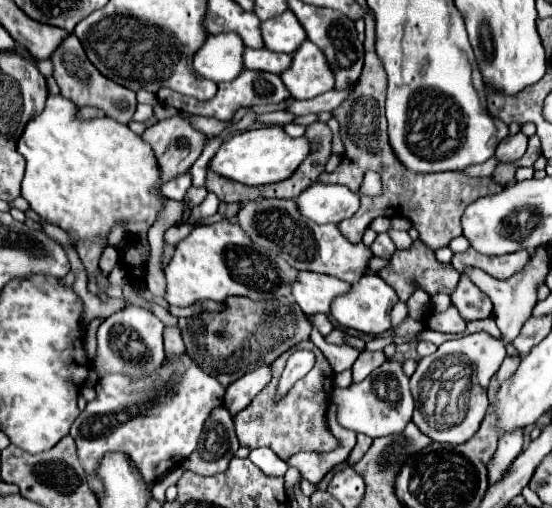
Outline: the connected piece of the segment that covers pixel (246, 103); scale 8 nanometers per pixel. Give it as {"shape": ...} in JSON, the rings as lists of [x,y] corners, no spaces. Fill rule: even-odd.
{"shape":[[[244,69],[240,73],[238,79],[230,81],[230,83],[218,83],[218,93],[212,97],[212,101],[198,101],[194,97],[186,97],[186,95],[180,95],[172,89],[160,89],[156,93],[158,101],[164,103],[164,105],[170,105],[186,115],[202,115],[202,117],[214,117],[214,119],[220,119],[224,123],[232,121],[232,117],[236,115],[238,109],[246,107],[254,107],[254,105],[268,105],[268,103],[280,103],[280,101],[286,101],[290,97],[290,91],[286,91],[286,85],[282,83],[282,79],[274,73],[266,73],[266,71],[250,71],[250,69]]]}

